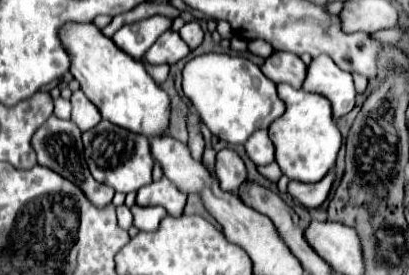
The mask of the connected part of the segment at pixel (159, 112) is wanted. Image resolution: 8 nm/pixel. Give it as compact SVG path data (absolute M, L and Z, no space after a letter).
M70 24L70 28L62 32L62 38L66 40L66 48L70 48L72 76L80 82L84 94L96 104L106 120L146 138L168 134L172 112L170 96L156 84L140 60L122 52L94 24Z

